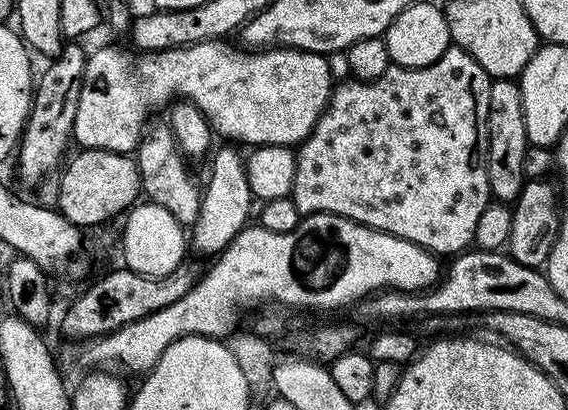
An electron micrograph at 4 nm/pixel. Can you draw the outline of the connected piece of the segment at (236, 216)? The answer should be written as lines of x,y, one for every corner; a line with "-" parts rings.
223,146
227,147
221,148
219,152
216,150
210,156
211,176
207,179
207,187
205,183
202,188
197,221
189,231
190,246
194,250
196,247
203,255
211,255
210,257
218,256
248,226
250,219
247,218
251,215
251,203
253,204
244,156
239,156
234,146

